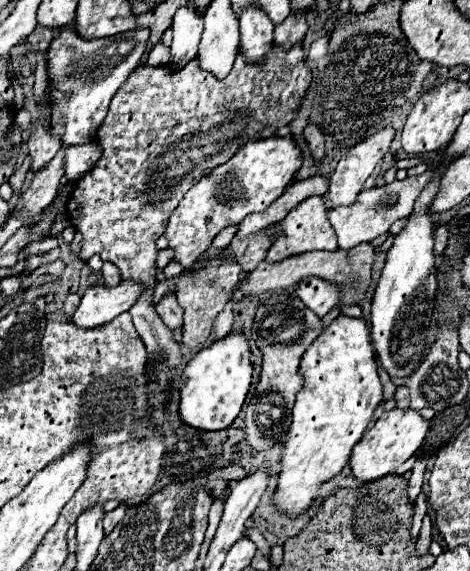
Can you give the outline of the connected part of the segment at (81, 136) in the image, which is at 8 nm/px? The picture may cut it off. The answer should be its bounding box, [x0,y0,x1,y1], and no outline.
[48,29,148,147]

